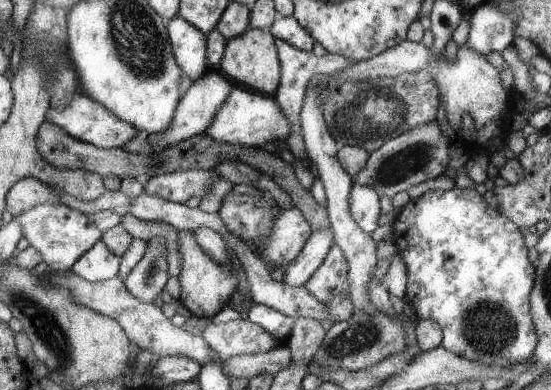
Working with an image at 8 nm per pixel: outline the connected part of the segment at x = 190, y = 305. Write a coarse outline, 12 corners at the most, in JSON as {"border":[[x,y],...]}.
{"border":[[179,231],[180,302],[212,319],[230,304],[239,278]]}

